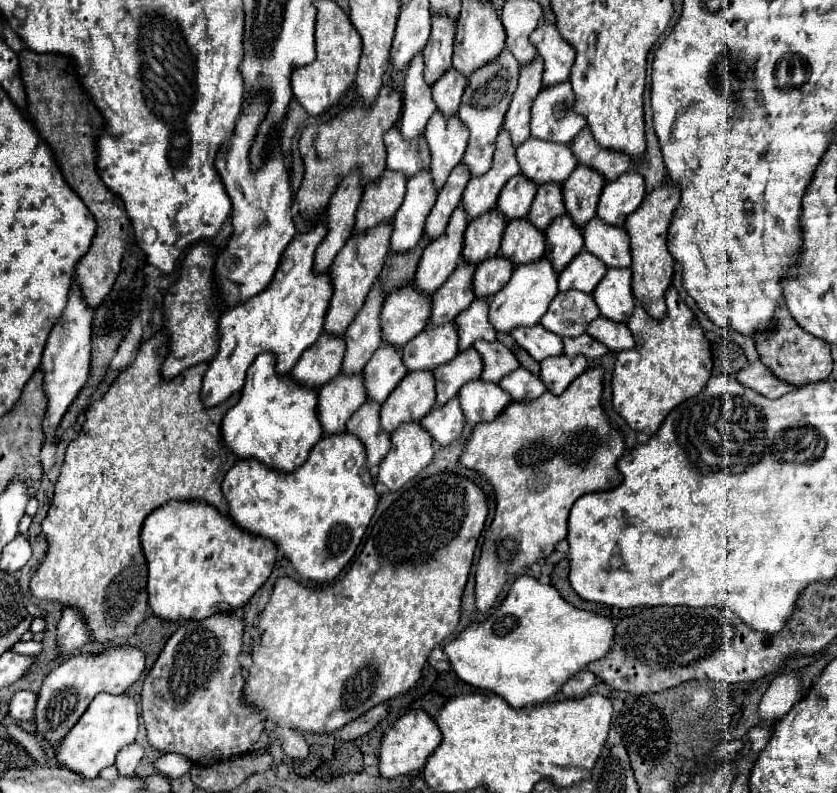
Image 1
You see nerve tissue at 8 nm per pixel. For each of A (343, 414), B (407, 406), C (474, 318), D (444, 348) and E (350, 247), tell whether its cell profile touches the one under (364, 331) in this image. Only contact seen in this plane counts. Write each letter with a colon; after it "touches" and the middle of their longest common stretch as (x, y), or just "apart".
A: touches (350, 375)
B: apart
C: apart
D: apart
E: touches (360, 308)

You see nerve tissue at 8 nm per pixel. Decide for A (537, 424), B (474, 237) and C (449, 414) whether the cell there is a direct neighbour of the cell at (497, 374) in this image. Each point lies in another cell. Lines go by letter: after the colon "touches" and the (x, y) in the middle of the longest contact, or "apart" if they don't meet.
A: apart
B: apart
C: apart

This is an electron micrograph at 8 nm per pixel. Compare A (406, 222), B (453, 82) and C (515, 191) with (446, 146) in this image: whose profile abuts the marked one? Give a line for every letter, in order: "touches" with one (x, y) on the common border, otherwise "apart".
A: touches (432, 181)
B: touches (444, 116)
C: apart

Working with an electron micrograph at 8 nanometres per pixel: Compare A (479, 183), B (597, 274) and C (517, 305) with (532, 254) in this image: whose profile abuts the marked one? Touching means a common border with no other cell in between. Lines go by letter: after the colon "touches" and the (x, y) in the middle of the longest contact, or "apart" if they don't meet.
A: apart
B: apart
C: touches (529, 264)

